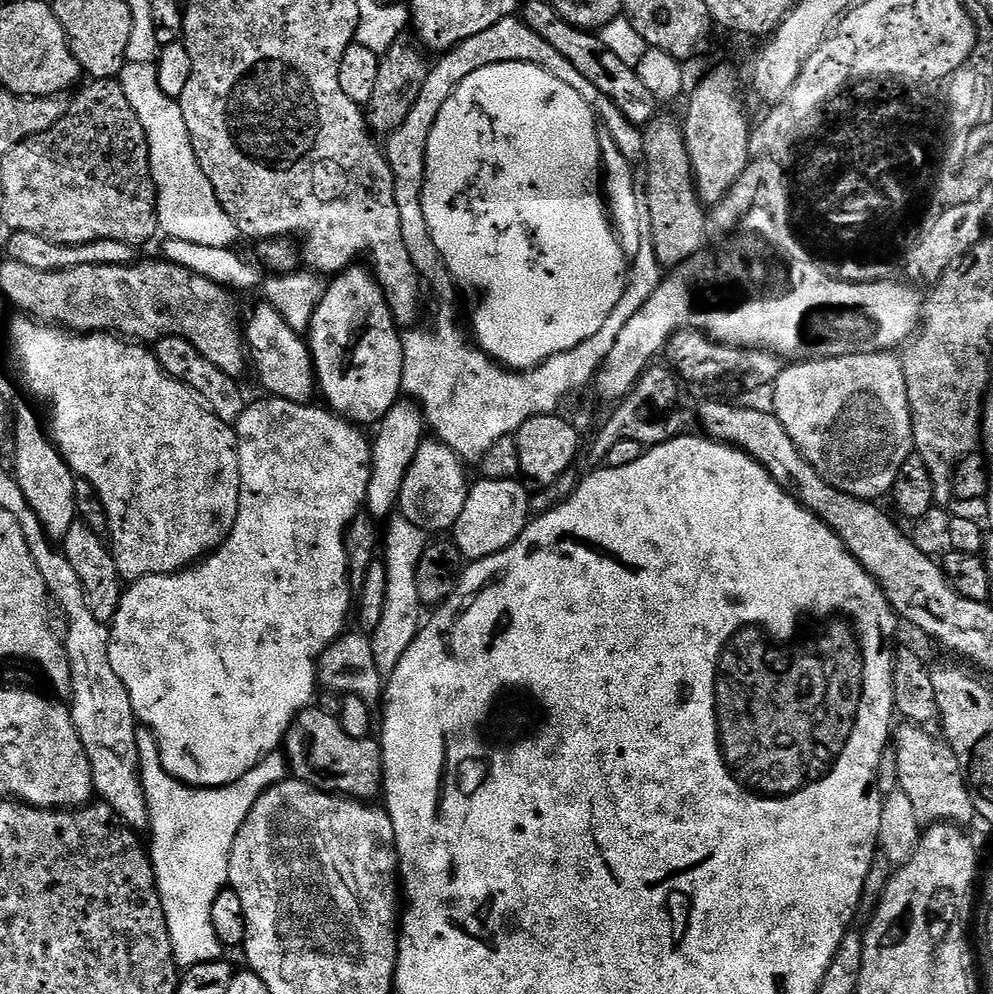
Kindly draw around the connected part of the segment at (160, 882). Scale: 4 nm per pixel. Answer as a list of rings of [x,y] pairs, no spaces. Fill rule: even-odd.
[[[140,726],[136,729],[138,754],[140,755],[140,777],[144,783],[144,793],[148,799],[148,818],[150,821],[150,859],[152,869],[156,871],[156,889],[160,891],[160,901],[166,914],[166,926],[172,943],[172,953],[177,965],[181,969],[193,968],[196,964],[205,964],[211,960],[221,959],[222,945],[214,934],[214,922],[210,918],[210,910],[214,906],[214,898],[218,898],[220,891],[228,884],[228,863],[230,850],[234,846],[234,838],[246,822],[254,802],[267,788],[280,784],[289,775],[290,765],[283,751],[277,750],[266,754],[242,778],[225,788],[193,788],[191,784],[184,784],[175,780],[164,769],[160,760],[160,748],[156,745],[156,738],[152,731]]]

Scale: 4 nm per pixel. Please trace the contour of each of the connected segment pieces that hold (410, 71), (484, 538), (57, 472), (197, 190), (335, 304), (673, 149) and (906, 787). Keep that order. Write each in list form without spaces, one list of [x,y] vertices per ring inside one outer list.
[[[400,36],[397,40],[395,37],[380,56],[378,79],[374,85],[374,98],[370,98],[370,102],[366,105],[366,119],[373,133],[390,134],[398,130],[398,126],[406,122],[410,110],[414,110],[414,102],[418,102],[428,81],[430,60],[427,58],[429,57],[417,47],[413,37],[408,36]]]
[[[480,478],[477,481],[477,484],[475,481],[468,489],[466,506],[462,506],[462,514],[454,529],[454,542],[468,562],[481,560],[506,550],[530,522],[530,492],[527,492],[529,489],[519,479]]]
[[[32,412],[15,413],[10,425],[10,435],[17,444],[17,468],[15,472],[18,486],[22,486],[22,494],[26,494],[26,502],[38,514],[45,532],[53,541],[63,541],[72,524],[77,523],[76,503],[74,502],[74,486],[77,477],[74,475],[60,449],[46,435],[46,428]]]
[[[125,63],[118,79],[126,98],[130,98],[130,104],[134,106],[134,112],[138,114],[138,122],[142,122],[142,130],[146,130],[152,177],[156,183],[156,209],[160,219],[159,231],[165,232],[163,235],[170,240],[194,242],[197,246],[232,248],[235,245],[235,240],[241,239],[241,234],[230,218],[230,214],[226,214],[222,202],[218,202],[218,194],[214,194],[214,186],[210,186],[210,178],[206,178],[206,174],[194,154],[194,146],[190,142],[190,130],[186,130],[186,118],[182,118],[179,99],[166,95],[162,86],[158,86],[155,63]]]
[[[367,267],[345,268],[331,280],[332,285],[323,289],[310,329],[318,392],[336,415],[357,426],[375,426],[402,396],[402,332]]]
[[[660,114],[643,129],[642,135],[644,137],[642,208],[646,213],[647,235],[648,232],[652,235],[651,251],[661,265],[678,266],[682,261],[689,260],[701,251],[699,248],[704,240],[706,212],[698,203],[694,191],[681,125]]]
[[[924,726],[897,727],[894,732],[894,745],[897,750],[897,770],[895,779],[900,779],[899,791],[910,798],[914,810],[924,822],[947,822],[957,826],[968,826],[971,820],[977,819],[976,807],[972,805],[972,799],[968,793],[968,785],[964,783],[964,765],[958,762],[958,758],[952,753],[952,748],[947,740],[936,736]]]

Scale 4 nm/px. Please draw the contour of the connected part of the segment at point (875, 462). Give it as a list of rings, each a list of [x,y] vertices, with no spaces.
[[[881,350],[843,356],[842,358],[830,358],[829,360],[792,362],[785,367],[783,374],[777,378],[771,392],[771,411],[776,413],[778,422],[782,422],[782,426],[786,426],[786,434],[790,434],[790,438],[794,438],[794,446],[798,446],[798,450],[804,455],[806,462],[810,462],[810,466],[814,466],[814,470],[818,470],[818,474],[822,474],[822,478],[826,478],[826,482],[830,482],[830,486],[834,486],[846,494],[854,494],[858,498],[873,502],[879,501],[881,499],[879,496],[887,497],[891,493],[894,482],[898,478],[898,470],[914,455],[912,415],[910,414],[910,402],[906,398],[904,366],[899,355],[888,350]]]

